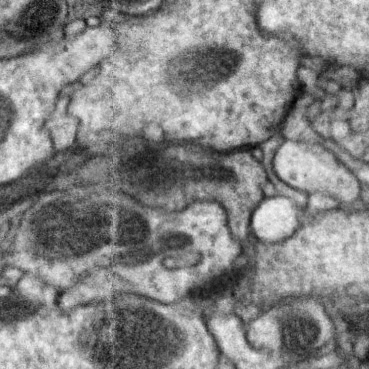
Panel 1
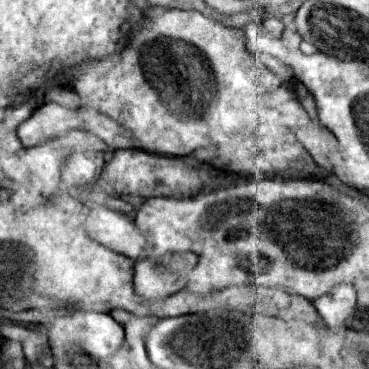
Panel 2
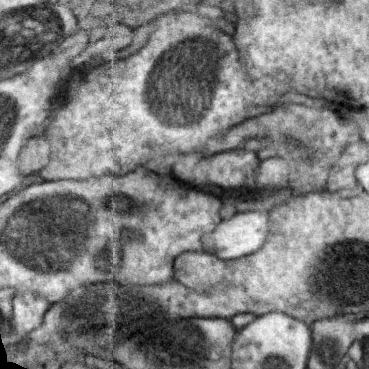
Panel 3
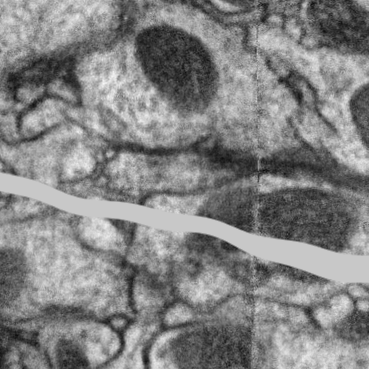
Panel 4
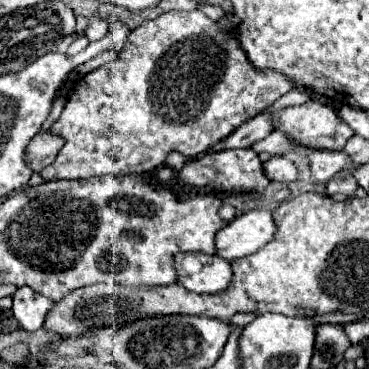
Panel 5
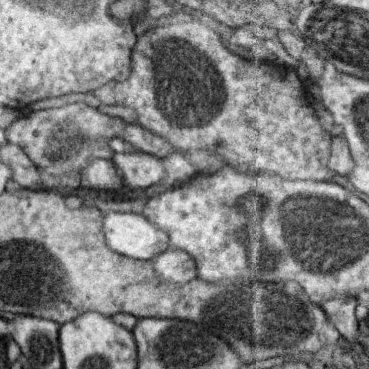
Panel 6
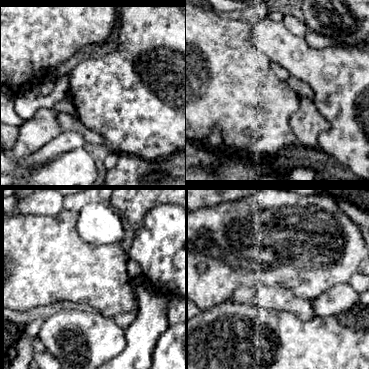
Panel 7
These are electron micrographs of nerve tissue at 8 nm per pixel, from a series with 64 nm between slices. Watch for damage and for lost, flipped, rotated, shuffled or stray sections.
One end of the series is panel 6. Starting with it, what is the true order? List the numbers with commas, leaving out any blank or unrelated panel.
6, 3, 5, 2, 4, 7, 1

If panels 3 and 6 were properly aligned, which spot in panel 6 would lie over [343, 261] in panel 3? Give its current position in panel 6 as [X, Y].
[25, 261]

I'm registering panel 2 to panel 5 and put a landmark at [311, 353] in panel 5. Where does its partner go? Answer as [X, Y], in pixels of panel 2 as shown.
[57, 353]

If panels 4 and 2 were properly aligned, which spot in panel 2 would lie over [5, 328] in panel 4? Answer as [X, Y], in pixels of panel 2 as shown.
[7, 317]

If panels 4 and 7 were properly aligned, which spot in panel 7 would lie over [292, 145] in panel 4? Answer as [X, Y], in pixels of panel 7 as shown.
[292, 147]

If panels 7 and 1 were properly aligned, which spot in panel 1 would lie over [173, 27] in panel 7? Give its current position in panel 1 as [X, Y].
[195, 21]

